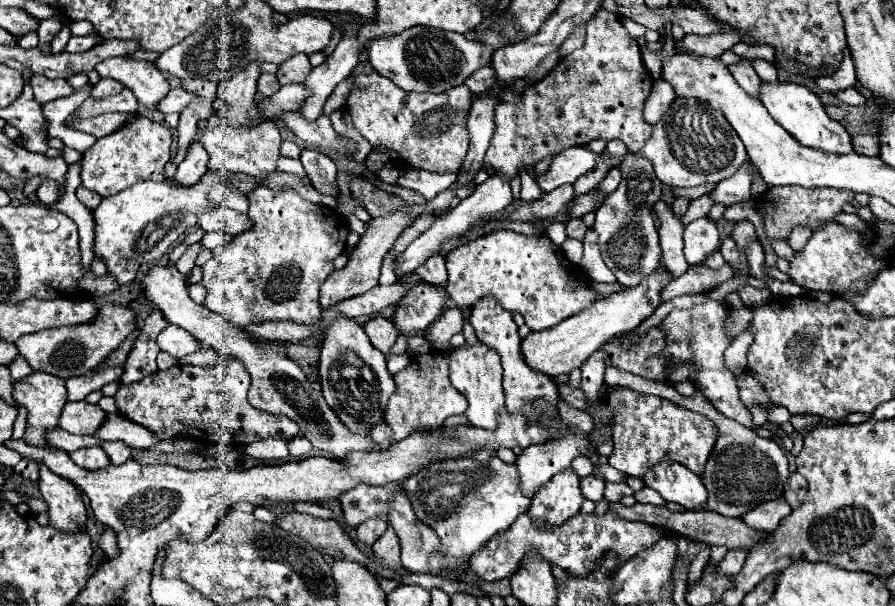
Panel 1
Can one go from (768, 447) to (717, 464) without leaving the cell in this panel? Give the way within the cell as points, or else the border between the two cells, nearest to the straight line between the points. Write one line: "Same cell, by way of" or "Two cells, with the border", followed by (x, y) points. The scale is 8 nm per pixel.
Same cell, by way of (750, 449)

